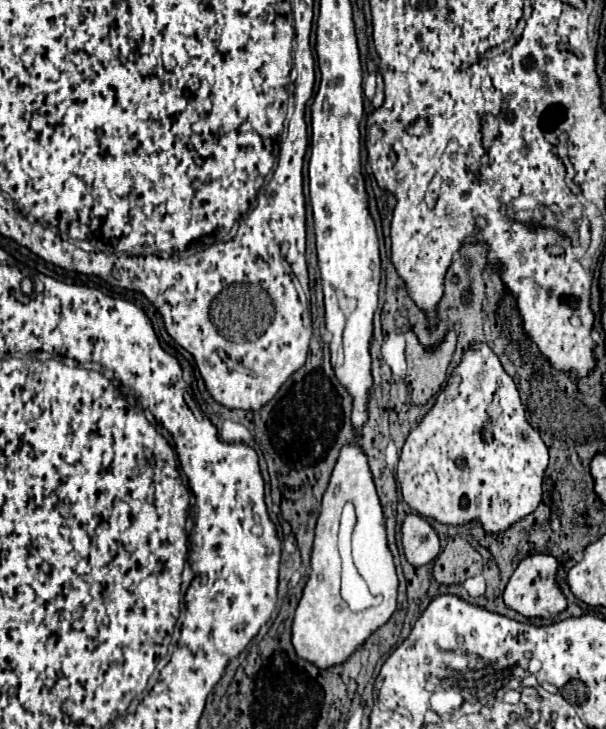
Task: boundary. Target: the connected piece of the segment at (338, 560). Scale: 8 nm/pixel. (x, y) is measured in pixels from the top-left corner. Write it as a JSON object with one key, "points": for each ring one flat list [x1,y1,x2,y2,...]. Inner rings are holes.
{"points":[[350,442,340,450,330,484,324,492,310,568,312,570,304,586,304,594,294,616,292,644,300,658,312,660,312,664,318,668,330,668,332,664,342,664,348,660,348,656,360,648,360,644,364,644,364,640,368,640,368,636,380,628,396,610,398,578,386,540,384,514,372,472,368,468,368,456,358,444],[346,502,354,502,358,514,358,522,350,538,350,556,354,568,344,568,344,560,338,548,338,522],[354,574,360,574,358,584,352,580]]}

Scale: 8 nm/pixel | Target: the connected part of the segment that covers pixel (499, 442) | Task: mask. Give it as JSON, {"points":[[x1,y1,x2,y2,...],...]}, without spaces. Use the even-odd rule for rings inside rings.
{"points":[[472,344,464,354,460,366,452,372,446,386,436,396,434,408,406,438,396,468,396,478,402,488,404,500,418,514,432,516,442,524,466,524,478,518,486,532,502,532,510,524,536,510,542,500,542,480,546,466,546,444,540,434,528,424,526,410,520,402,512,378,504,372,498,356,486,344],[516,442,520,442,520,456,510,456,510,450]]}

